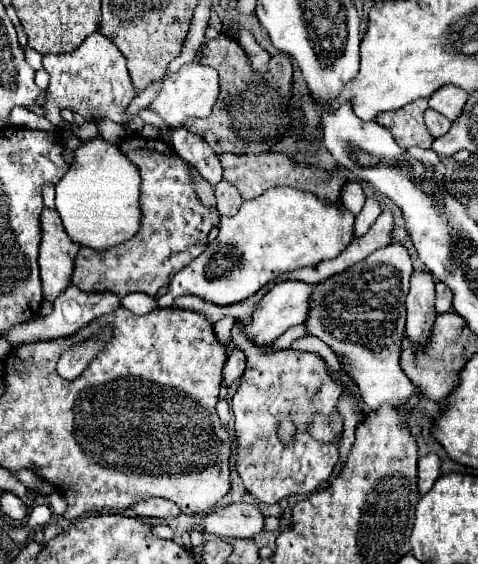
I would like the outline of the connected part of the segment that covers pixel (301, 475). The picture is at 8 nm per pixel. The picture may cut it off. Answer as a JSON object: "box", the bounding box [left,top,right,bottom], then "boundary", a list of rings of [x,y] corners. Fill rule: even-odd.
{"box":[230,322,342,504],"boundary":[[[236,322],[230,330],[232,342],[240,346],[248,358],[246,372],[232,398],[238,436],[238,474],[246,490],[266,504],[276,504],[284,496],[312,494],[330,478],[338,464],[338,442],[320,444],[308,436],[306,428],[316,412],[332,412],[342,394],[342,386],[330,376],[328,366],[320,356],[296,350],[280,350],[274,354],[260,352],[258,346],[248,342],[240,328],[242,326]],[[286,414],[292,416],[298,428],[296,446],[282,446],[276,438],[276,424]]]}

